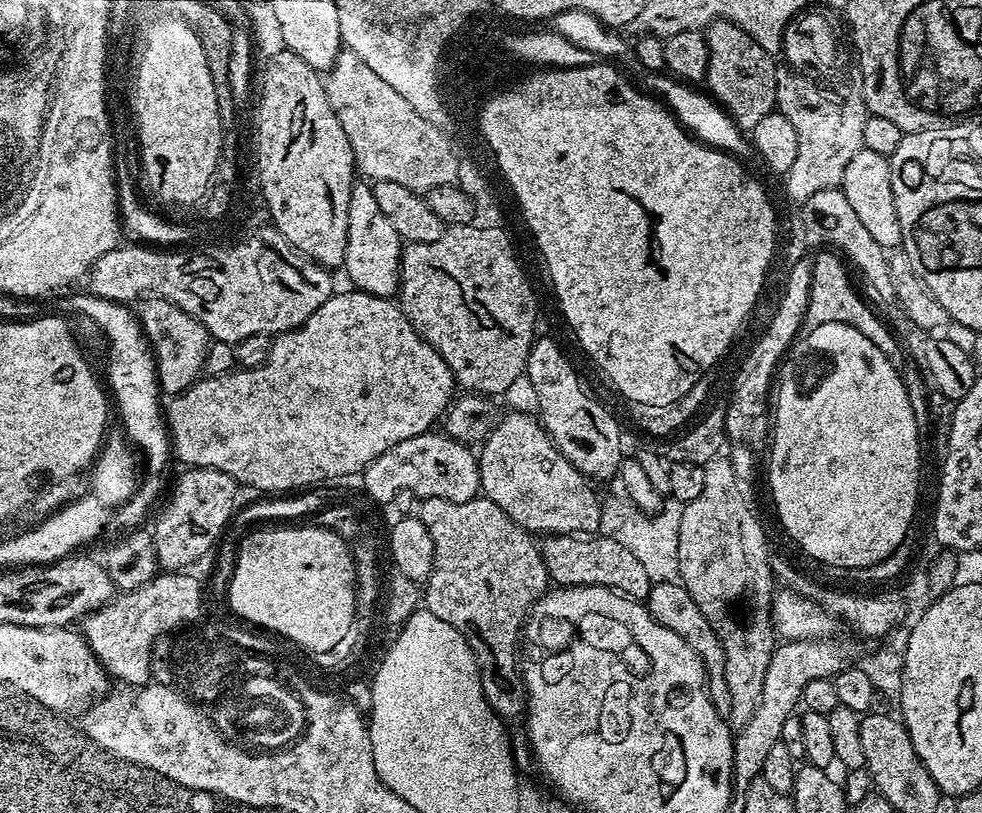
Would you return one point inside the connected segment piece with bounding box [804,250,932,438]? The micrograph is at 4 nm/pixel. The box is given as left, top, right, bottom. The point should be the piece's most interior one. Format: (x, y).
(832, 298)

